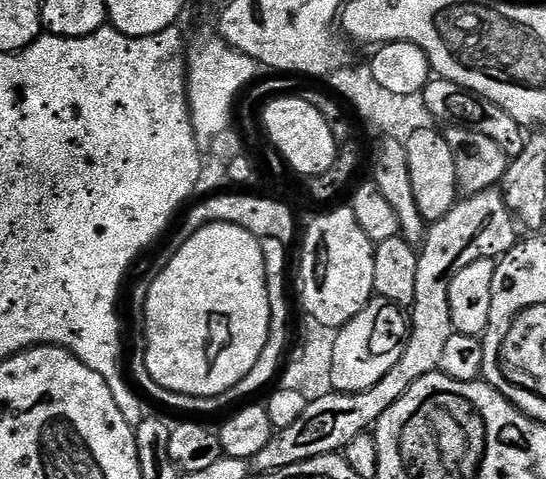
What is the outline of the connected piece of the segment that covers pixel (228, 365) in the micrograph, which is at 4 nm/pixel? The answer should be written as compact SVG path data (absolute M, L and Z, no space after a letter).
M211 223L199 231L189 233L180 242L173 255L174 257L162 267L161 274L150 283L149 294L145 297L145 350L143 350L145 366L151 379L155 379L159 387L167 387L167 391L175 391L179 395L191 395L192 397L223 395L231 387L235 387L239 379L248 375L251 367L255 367L255 362L259 360L259 355L263 355L263 347L267 347L271 303L265 286L265 264L260 240L255 235L251 235L251 231L243 231L243 227L235 227L231 223Z

